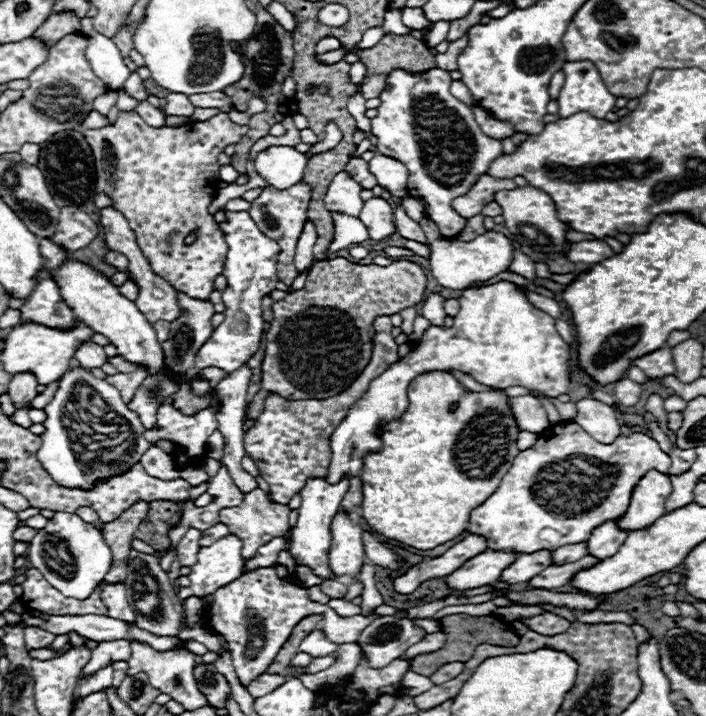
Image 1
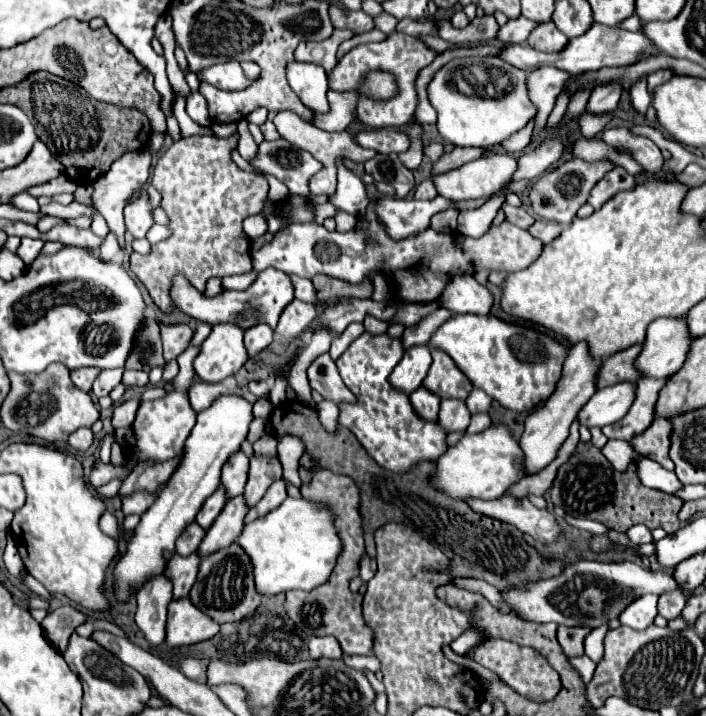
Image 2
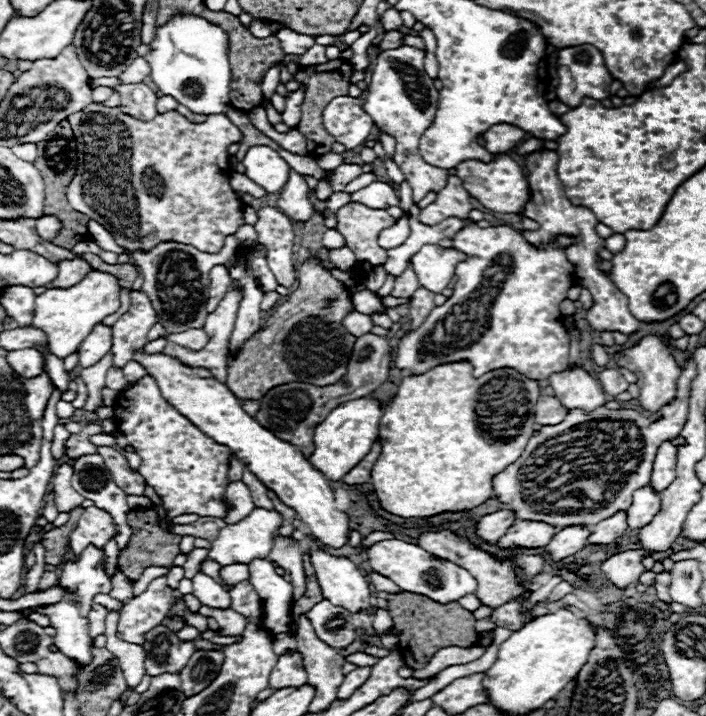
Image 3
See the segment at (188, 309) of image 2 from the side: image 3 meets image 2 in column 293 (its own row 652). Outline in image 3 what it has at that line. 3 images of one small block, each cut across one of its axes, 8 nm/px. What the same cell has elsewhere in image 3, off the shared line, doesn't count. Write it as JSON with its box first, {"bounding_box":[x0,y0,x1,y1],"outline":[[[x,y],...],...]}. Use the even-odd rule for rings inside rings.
{"bounding_box":[270,652,306,688],"outline":[[[286,652],[278,656],[278,664],[270,674],[270,686],[280,688],[298,688],[306,682],[306,668],[300,652]]]}

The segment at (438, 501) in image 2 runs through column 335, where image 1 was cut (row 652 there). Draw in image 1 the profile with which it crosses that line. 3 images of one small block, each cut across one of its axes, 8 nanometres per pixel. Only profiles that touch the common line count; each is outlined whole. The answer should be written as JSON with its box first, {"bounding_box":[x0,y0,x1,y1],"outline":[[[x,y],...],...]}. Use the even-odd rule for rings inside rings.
{"bounding_box":[410,614,518,676],"outline":[[[452,614],[452,616],[444,616],[440,620],[440,626],[444,626],[444,632],[446,632],[446,644],[444,648],[436,650],[436,652],[430,652],[430,654],[422,654],[424,658],[414,658],[410,664],[412,664],[412,670],[422,674],[422,676],[430,676],[438,666],[446,664],[446,662],[466,662],[474,648],[478,644],[496,644],[496,646],[516,646],[518,644],[518,636],[510,630],[510,626],[506,622],[502,622],[500,618],[496,616],[468,616],[468,614]]]}

